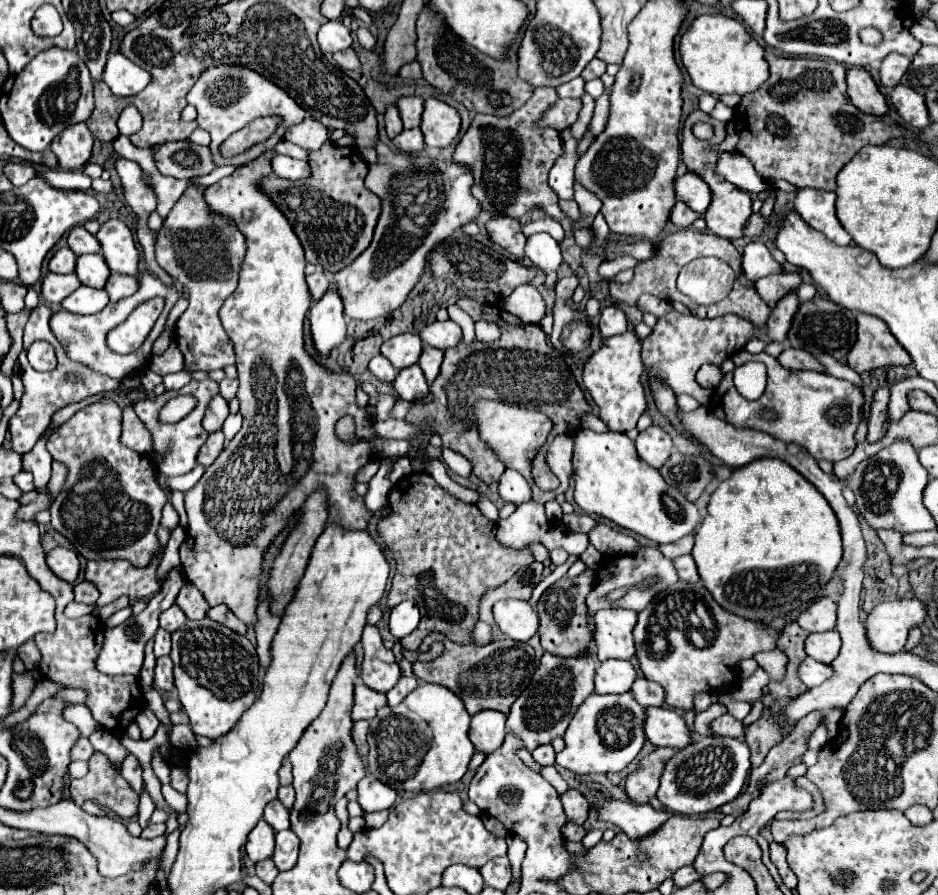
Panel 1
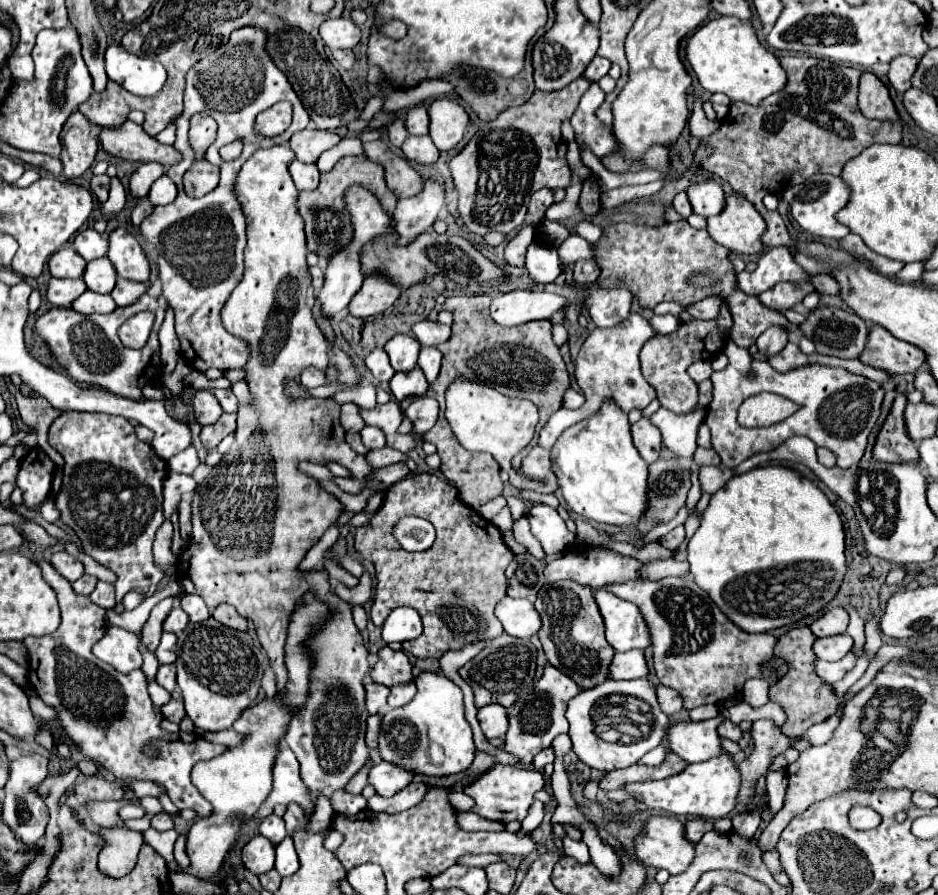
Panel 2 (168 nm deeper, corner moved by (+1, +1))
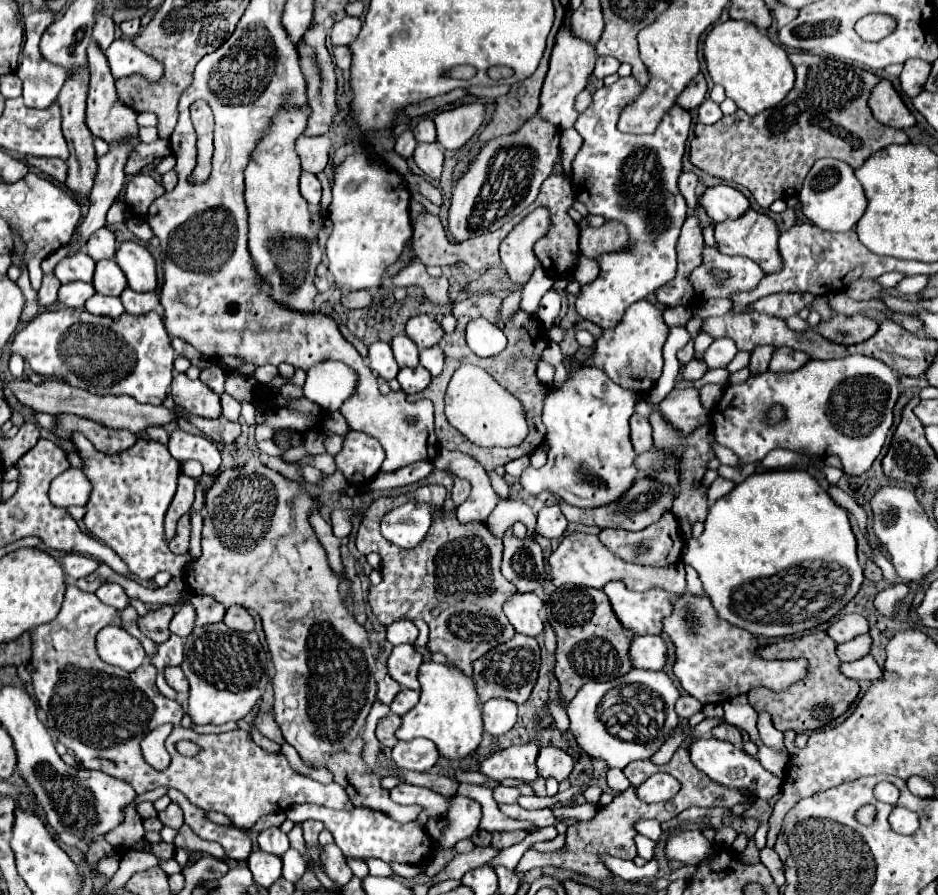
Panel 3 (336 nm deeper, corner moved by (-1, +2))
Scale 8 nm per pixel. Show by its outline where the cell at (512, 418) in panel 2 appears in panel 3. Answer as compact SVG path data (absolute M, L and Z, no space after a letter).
M459 366L447 386L445 394L447 420L477 446L519 446L527 436L527 422L523 406L505 388L501 388L483 368Z

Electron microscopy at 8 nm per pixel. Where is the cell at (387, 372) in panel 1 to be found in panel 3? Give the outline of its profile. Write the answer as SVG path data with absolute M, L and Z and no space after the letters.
M373 342L369 346L369 358L371 358L371 370L383 376L385 380L393 380L399 372L399 366L393 358L391 346L387 342Z

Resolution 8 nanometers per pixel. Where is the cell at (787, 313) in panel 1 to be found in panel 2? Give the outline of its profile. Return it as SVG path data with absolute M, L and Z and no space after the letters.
M769 327L757 339L757 347L759 347L761 353L775 355L775 353L779 353L787 345L787 341L789 341L787 337L789 337L789 331L785 327Z

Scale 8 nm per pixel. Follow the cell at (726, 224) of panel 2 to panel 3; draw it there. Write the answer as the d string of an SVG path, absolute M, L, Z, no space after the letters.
M747 210L741 218L729 220L729 222L719 222L715 224L715 242L717 250L727 256L745 256L751 258L761 266L765 274L775 274L779 268L783 268L783 260L779 258L779 248L777 248L777 238L779 230L773 218L759 214L755 210Z

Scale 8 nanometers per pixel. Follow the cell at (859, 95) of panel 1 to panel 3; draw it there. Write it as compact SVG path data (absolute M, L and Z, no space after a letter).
M881 80L879 86L875 86L871 98L869 98L869 108L873 116L893 128L909 128L915 124L915 116L909 112L909 108L903 104L901 96L893 88L889 80Z

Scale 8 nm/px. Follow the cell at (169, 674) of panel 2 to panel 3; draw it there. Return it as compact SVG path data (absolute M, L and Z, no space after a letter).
M167 668L163 674L165 674L165 678L167 678L167 684L177 692L175 700L177 700L183 708L187 708L189 686L187 686L187 678L185 678L183 670L181 670L181 668Z

